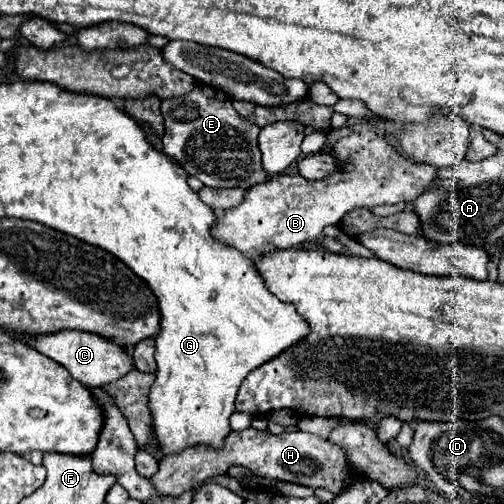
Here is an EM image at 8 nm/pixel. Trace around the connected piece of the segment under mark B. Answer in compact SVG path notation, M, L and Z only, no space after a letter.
M355 132L347 138L341 138L333 146L333 156L343 164L343 170L335 172L335 176L329 176L325 180L305 180L299 174L277 174L269 178L265 184L257 184L247 190L243 204L237 208L231 208L225 212L223 218L219 218L217 226L213 228L213 234L217 240L221 240L227 246L233 246L245 254L251 250L267 252L267 246L275 248L293 248L299 244L307 244L309 240L317 238L321 230L327 224L339 224L339 220L355 206L373 208L381 204L399 204L399 202L413 202L417 200L425 190L429 190L437 180L437 168L429 164L417 164L413 160L405 160L401 154L393 150L393 146L385 140L381 132Z

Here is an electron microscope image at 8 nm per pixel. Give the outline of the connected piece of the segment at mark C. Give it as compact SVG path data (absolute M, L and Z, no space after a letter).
M65 330L59 334L39 335L35 342L31 342L31 346L37 348L41 354L49 356L51 360L59 362L61 366L65 366L75 380L93 388L111 384L133 368L133 358L127 354L125 348L121 348L113 340L107 340L105 336L85 330Z

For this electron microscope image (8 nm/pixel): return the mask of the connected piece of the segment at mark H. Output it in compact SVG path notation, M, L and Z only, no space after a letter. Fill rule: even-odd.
M247 428L243 432L231 432L219 448L213 446L195 446L185 448L177 454L169 454L159 462L157 474L151 478L159 494L167 496L181 496L187 490L201 486L207 478L227 474L231 466L245 466L253 474L271 480L285 480L293 484L303 484L309 488L327 488L333 494L339 494L345 486L355 482L355 472L347 466L345 454L335 444L327 440L307 434L307 432L281 432L271 434L267 430ZM353 478L353 480L351 480Z

